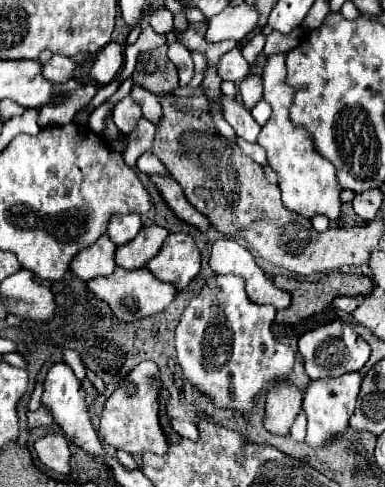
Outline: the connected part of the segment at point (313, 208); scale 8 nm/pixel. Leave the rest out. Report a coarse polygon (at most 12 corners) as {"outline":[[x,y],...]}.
{"outline":[[285,55],[267,57],[259,145],[287,209],[341,213],[335,167],[287,119]]}

